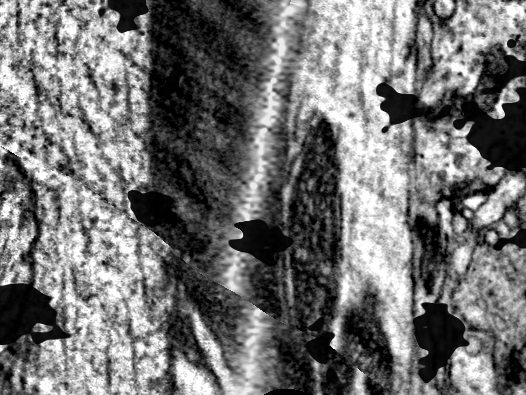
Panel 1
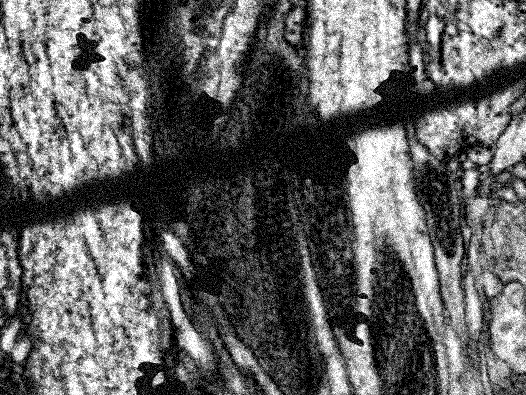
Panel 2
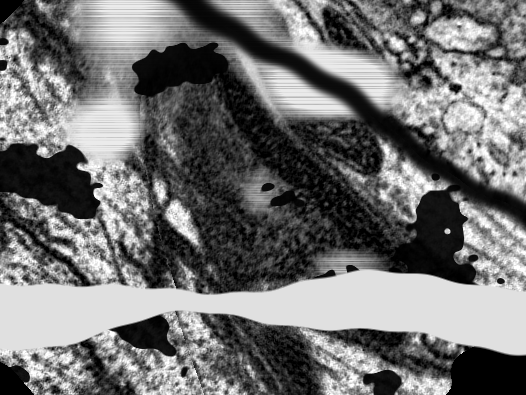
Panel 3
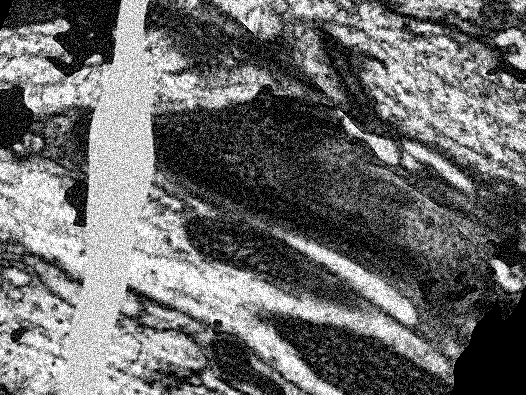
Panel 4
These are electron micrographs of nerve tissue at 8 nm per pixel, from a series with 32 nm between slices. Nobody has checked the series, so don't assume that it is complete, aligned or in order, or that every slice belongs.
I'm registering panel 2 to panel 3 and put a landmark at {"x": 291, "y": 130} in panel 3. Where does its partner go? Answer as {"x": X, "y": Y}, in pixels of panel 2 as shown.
{"x": 294, "y": 191}

